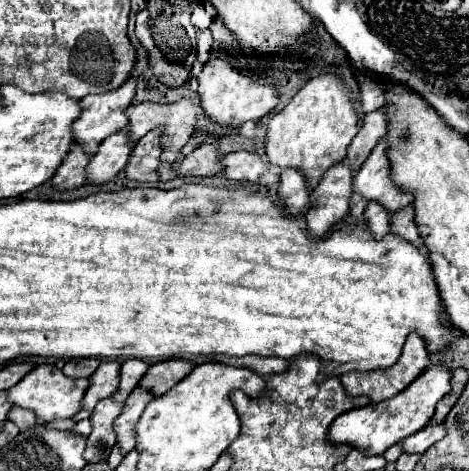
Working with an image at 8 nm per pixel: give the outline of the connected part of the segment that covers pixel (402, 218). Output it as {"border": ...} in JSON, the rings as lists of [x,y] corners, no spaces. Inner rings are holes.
{"border":[[[411,205],[407,209],[391,215],[391,233],[403,237],[409,243],[419,239],[419,231],[417,231],[417,225],[413,221],[413,207]]]}

